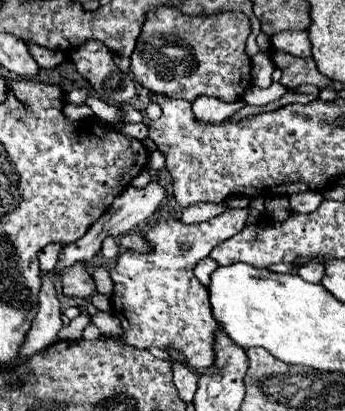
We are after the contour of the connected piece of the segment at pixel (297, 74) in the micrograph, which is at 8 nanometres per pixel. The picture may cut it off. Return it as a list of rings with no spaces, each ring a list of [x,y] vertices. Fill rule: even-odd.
[[[273,51],[271,59],[283,71],[283,77],[279,83],[287,89],[297,89],[303,83],[313,83],[313,85],[319,85],[321,89],[329,85],[329,79],[325,79],[325,75],[317,71],[313,57],[297,59],[297,57],[285,55],[283,51]]]

